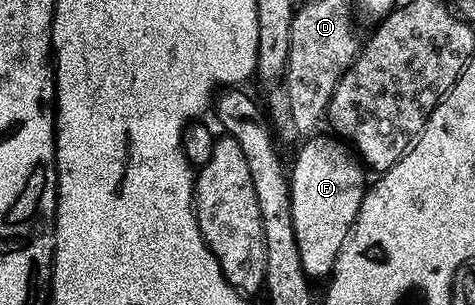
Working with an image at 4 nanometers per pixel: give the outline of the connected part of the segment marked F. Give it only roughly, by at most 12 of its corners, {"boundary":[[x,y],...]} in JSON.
{"boundary":[[337,137],[308,139],[288,174],[300,261],[325,279],[364,193]]}

